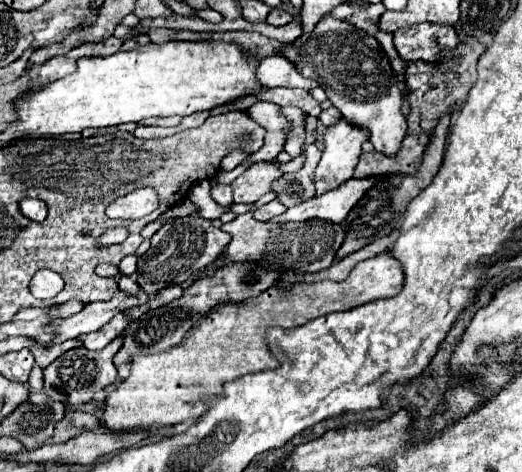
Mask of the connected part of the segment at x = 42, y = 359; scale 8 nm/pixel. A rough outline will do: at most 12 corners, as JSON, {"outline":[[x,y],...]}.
{"outline":[[79,338],[51,346],[33,346],[41,368],[47,368],[63,352],[83,346]]}

